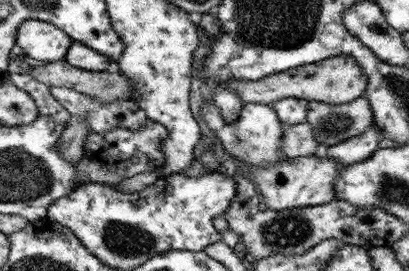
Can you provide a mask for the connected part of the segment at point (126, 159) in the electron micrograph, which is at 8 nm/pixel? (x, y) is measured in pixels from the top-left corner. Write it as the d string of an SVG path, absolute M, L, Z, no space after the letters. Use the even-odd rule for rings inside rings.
M148 119L140 129L130 130L126 127L116 127L110 132L104 134L96 133L92 130L86 133L85 146L86 151L84 156L89 157L92 161L98 162L98 164L104 164L104 166L109 166L114 168L114 172L122 174L123 179L132 178L140 172L152 172L156 168L160 168L164 164L164 152L160 150L160 145L162 145L162 139L166 138L169 130L167 127L162 126L162 123L154 122L153 120Z

